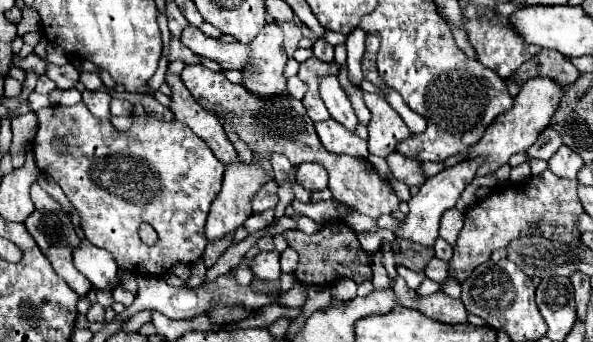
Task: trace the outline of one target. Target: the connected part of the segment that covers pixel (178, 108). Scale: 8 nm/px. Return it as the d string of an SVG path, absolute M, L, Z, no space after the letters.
M167 70L165 82L171 88L169 110L175 114L175 118L179 122L187 124L199 138L203 138L207 142L207 146L213 150L213 154L223 164L235 162L237 152L235 152L233 144L229 142L227 134L223 132L223 126L221 126L219 118L215 116L215 112L209 112L209 110L201 108L201 104L197 104L197 100L191 96L191 92L181 82L179 74L173 74Z

